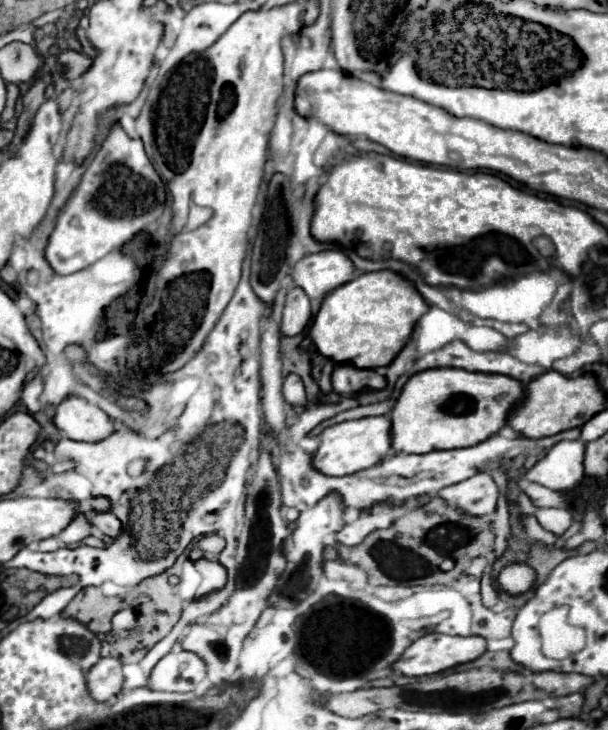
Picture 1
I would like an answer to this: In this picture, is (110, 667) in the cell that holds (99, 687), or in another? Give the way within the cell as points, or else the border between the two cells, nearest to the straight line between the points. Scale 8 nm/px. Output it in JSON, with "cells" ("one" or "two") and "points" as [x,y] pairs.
{"cells":"one","points":[[97,673]]}

